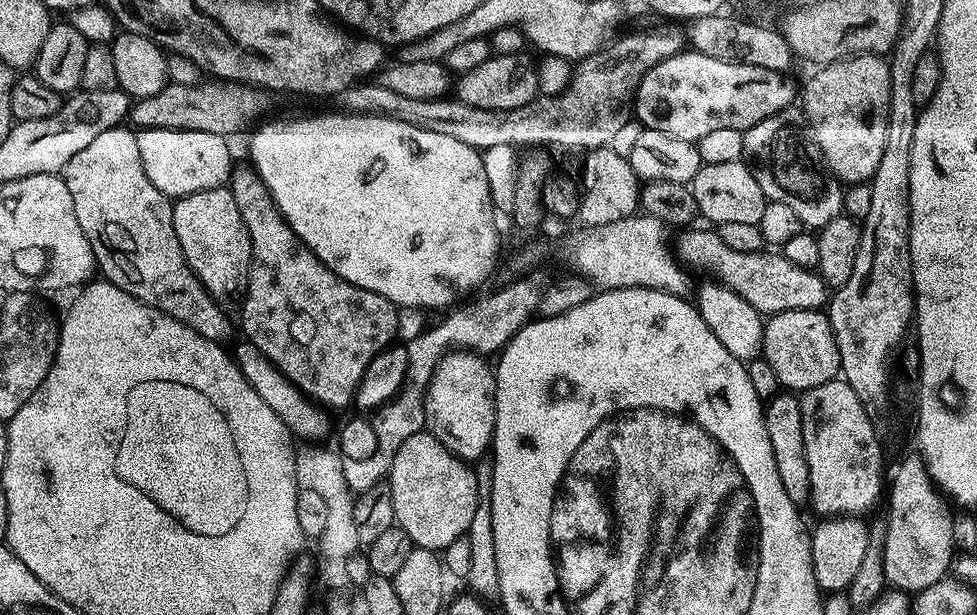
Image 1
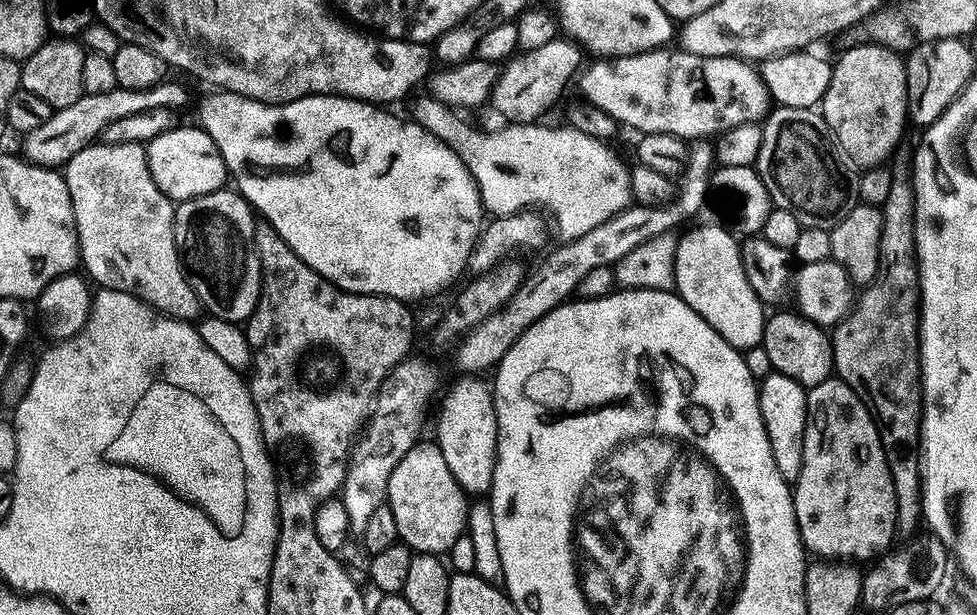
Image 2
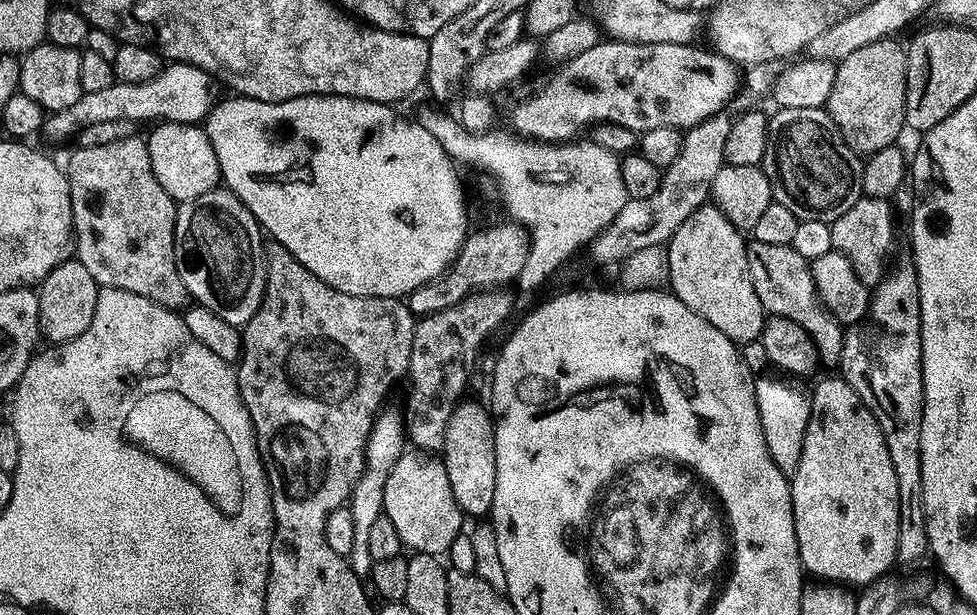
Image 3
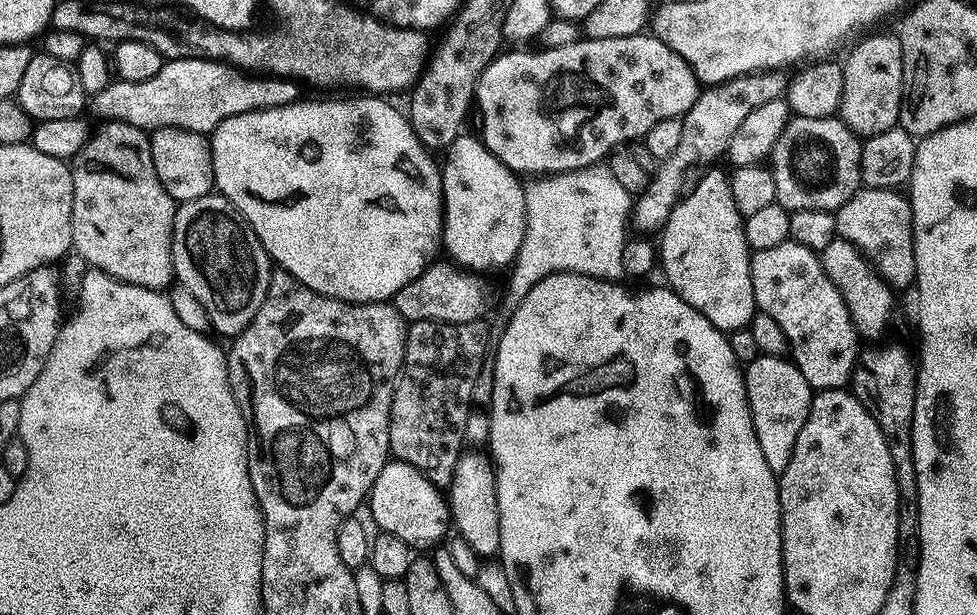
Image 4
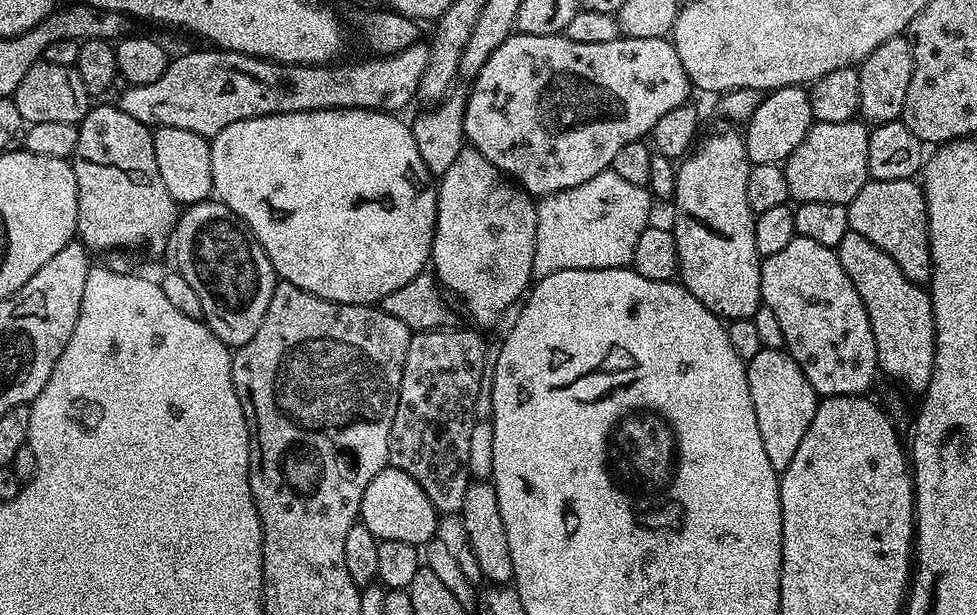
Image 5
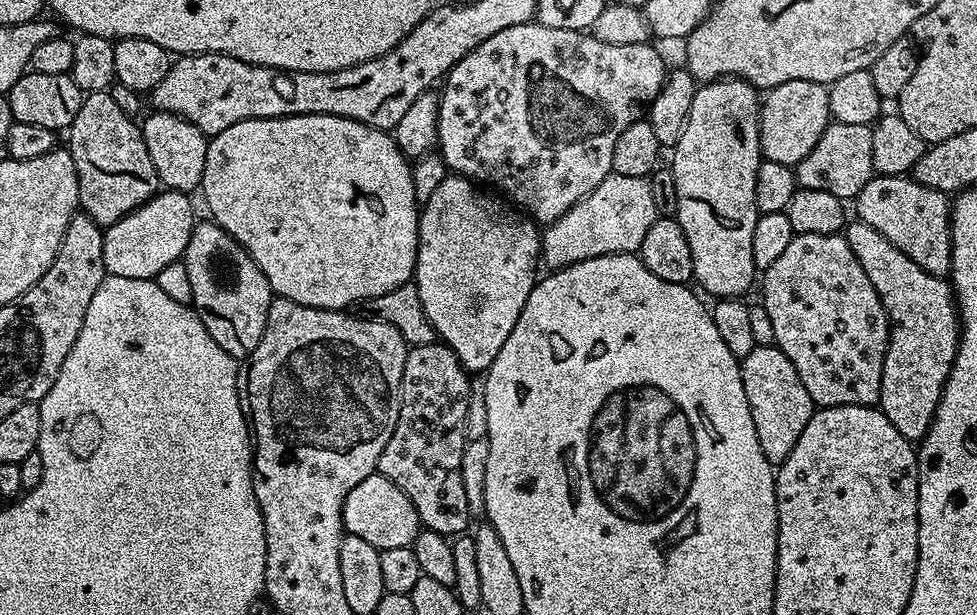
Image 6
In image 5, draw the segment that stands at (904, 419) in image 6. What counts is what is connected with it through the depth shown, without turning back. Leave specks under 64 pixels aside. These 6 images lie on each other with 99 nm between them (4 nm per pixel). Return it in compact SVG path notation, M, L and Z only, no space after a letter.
M848 231L836 247L836 253L842 262L842 270L846 270L846 278L854 282L854 290L858 290L862 306L866 306L870 330L874 330L879 371L897 380L906 391L923 394L932 377L936 354L931 295L921 285L910 282L906 274L902 274L898 262L894 262L886 250L878 250L874 242L862 238L862 234Z

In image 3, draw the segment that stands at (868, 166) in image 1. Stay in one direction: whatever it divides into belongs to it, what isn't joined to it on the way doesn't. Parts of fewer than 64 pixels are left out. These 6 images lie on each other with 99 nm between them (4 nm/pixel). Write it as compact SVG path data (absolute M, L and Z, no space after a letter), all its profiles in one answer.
M889 38L886 40L879 40L878 42L870 42L870 46L862 46L858 50L854 50L854 54L850 54L847 58L842 58L836 64L836 73L834 74L834 90L830 94L826 105L826 111L832 115L832 121L838 126L838 130L844 136L844 140L850 145L858 154L871 154L882 150L886 146L896 144L899 141L900 131L905 131L906 125L904 123L904 99L906 98L906 58L908 53L903 43L899 44L899 39Z

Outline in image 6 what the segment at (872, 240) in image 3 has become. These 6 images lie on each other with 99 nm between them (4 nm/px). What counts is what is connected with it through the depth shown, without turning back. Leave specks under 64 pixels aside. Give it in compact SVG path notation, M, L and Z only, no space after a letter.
M873 175L854 201L855 219L866 222L898 246L906 258L918 262L922 270L935 276L947 277L952 271L952 206L949 197L936 188L922 186L911 175Z

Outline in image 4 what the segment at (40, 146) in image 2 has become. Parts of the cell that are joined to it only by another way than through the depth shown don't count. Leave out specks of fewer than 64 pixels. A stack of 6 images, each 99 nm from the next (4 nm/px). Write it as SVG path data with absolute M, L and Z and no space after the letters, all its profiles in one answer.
M169 60L146 82L113 79L106 90L91 97L90 108L104 122L117 120L145 130L181 128L211 134L231 116L297 103L302 96L300 91L301 85L295 81L245 75L240 69L218 60Z

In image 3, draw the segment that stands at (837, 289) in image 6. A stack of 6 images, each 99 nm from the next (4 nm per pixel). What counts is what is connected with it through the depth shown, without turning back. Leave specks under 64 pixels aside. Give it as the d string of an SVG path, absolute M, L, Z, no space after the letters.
M752 240L748 244L748 269L754 282L754 294L762 302L768 316L781 316L796 322L816 344L819 363L839 365L845 329L839 320L821 303L816 293L816 283L812 277L810 261L802 258L791 244L770 246L766 242Z

